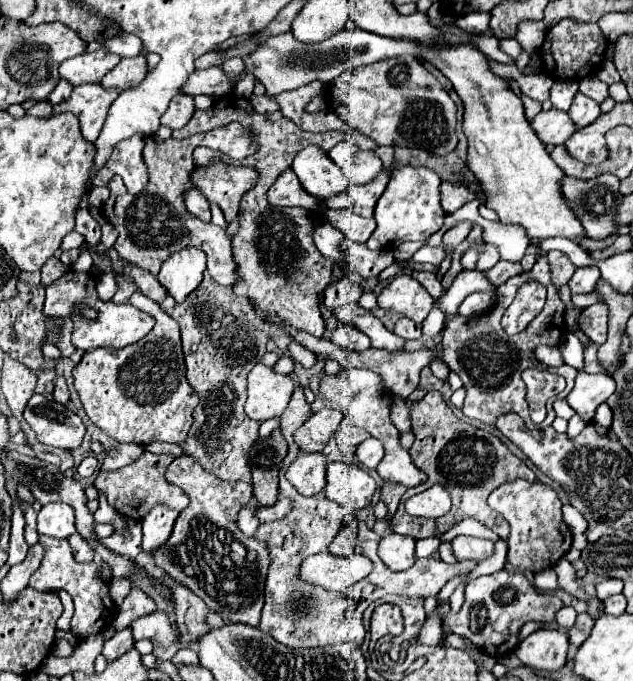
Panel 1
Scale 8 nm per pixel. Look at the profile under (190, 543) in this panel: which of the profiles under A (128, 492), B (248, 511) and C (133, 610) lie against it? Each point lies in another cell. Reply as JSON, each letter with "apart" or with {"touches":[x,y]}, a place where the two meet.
{"A":{"touches":[176,486]},"B":{"touches":[237,523]},"C":"apart"}

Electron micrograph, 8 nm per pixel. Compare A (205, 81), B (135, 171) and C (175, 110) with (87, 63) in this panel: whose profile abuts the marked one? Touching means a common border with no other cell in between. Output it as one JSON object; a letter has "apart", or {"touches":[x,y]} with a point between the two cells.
{"A":"apart","B":"apart","C":"apart"}

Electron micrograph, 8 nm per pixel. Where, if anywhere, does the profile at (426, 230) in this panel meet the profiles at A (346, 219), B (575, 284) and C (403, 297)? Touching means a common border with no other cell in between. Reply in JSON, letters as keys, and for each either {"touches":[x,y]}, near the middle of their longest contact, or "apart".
{"A":{"touches":[375,227]},"B":"apart","C":"apart"}

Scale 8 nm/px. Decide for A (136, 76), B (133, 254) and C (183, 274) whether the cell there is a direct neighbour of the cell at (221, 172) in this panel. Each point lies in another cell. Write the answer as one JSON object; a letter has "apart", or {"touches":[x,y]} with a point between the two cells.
{"A":"apart","B":{"touches":[191,177]},"C":"apart"}

